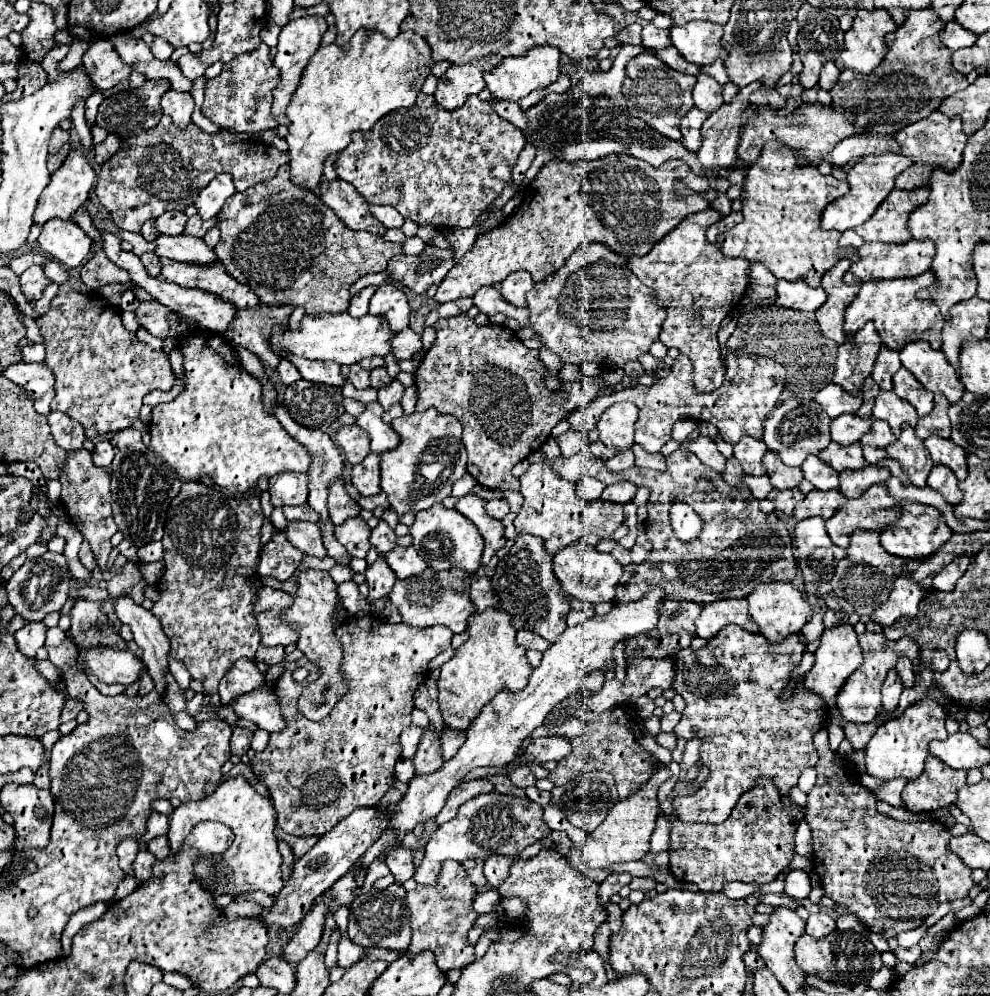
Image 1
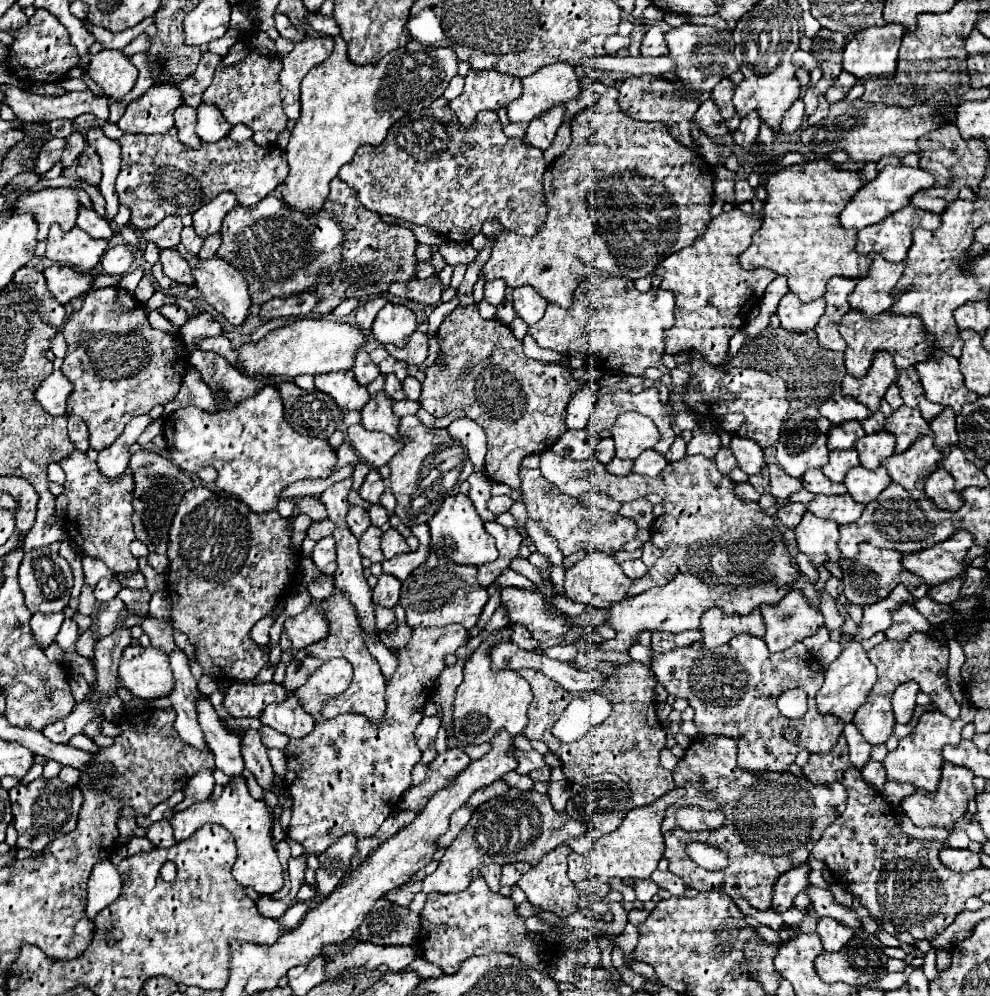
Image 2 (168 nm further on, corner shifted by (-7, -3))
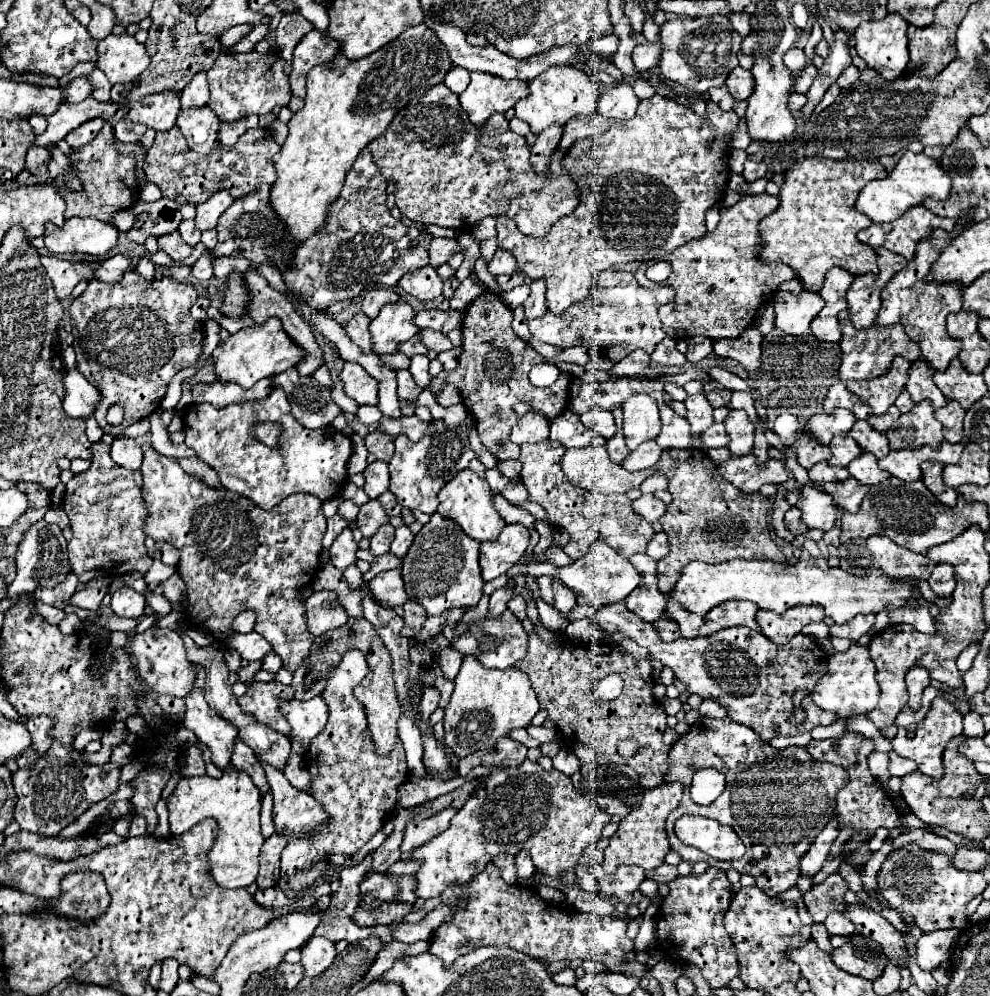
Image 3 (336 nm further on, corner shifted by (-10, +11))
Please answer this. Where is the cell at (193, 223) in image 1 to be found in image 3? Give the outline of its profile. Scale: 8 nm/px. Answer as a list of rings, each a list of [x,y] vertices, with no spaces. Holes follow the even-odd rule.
[[[193,219],[181,221],[181,225],[179,225],[179,229],[177,229],[177,231],[181,233],[183,241],[185,241],[185,243],[189,243],[191,247],[193,247],[193,245],[197,245],[197,243],[199,243],[199,239],[201,239],[201,231],[195,227]]]

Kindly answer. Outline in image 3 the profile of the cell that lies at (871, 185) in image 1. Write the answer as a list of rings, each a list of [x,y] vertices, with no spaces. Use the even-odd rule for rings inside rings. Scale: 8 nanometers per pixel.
[[[905,151],[903,157],[897,161],[895,169],[887,177],[873,179],[865,185],[865,189],[861,189],[855,201],[855,209],[867,215],[873,223],[889,223],[889,221],[895,221],[909,207],[923,203],[923,197],[935,197],[943,201],[947,199],[949,191],[951,191],[951,179],[935,159],[923,153]]]

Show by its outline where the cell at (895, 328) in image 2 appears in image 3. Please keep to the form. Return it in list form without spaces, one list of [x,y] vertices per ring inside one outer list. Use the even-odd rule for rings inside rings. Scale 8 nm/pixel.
[[[843,311],[839,317],[841,319],[841,367],[839,367],[839,379],[841,381],[849,381],[849,379],[871,379],[871,377],[879,377],[883,375],[893,357],[895,355],[903,355],[907,361],[915,361],[917,357],[921,357],[919,353],[919,345],[915,345],[915,341],[911,341],[903,329],[903,325],[889,325],[889,327],[879,327],[879,325],[871,325],[867,329],[855,329],[851,325],[849,319],[849,311]]]

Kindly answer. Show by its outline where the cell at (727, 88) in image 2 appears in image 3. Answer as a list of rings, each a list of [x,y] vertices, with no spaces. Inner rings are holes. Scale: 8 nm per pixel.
[[[735,67],[735,69],[729,73],[725,85],[727,85],[727,89],[729,89],[729,93],[733,95],[735,101],[747,99],[747,97],[751,95],[751,85],[753,85],[753,81],[751,81],[751,71],[747,71],[747,69],[743,69],[743,67]]]

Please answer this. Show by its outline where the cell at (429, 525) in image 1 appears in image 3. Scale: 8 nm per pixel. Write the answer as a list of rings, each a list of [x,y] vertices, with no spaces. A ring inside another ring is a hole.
[[[465,469],[457,473],[441,491],[439,491],[439,507],[437,513],[455,521],[465,535],[469,535],[475,541],[495,541],[505,525],[503,517],[493,509],[491,491],[485,479],[479,479],[471,469]]]

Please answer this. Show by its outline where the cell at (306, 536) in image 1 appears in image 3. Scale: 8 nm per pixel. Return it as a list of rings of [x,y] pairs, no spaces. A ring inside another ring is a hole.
[[[347,527],[347,529],[343,529],[339,535],[337,535],[337,539],[333,541],[333,545],[331,545],[331,549],[329,549],[329,559],[331,559],[331,563],[337,567],[337,569],[345,569],[347,565],[351,565],[351,563],[355,563],[357,561],[357,557],[355,557],[355,553],[357,553],[357,543],[353,541],[353,533],[351,533],[351,529]]]

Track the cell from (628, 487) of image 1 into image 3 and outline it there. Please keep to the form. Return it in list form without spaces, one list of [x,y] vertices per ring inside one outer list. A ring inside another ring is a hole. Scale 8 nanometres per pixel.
[[[647,493],[647,495],[641,495],[639,499],[633,501],[633,509],[635,509],[635,513],[639,513],[645,521],[655,523],[655,521],[665,513],[665,503],[663,503],[661,499],[657,499],[655,495]]]

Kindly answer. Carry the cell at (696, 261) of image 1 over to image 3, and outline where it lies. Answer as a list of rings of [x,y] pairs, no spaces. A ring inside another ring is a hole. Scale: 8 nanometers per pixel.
[[[767,193],[745,195],[733,207],[723,207],[721,221],[715,231],[705,233],[701,239],[687,241],[685,245],[665,255],[665,261],[671,263],[671,275],[663,283],[655,283],[645,277],[649,263],[643,263],[637,269],[635,277],[643,287],[675,287],[675,301],[659,309],[659,319],[667,335],[735,339],[745,331],[747,325],[757,319],[759,305],[769,299],[783,281],[795,277],[791,267],[781,263],[767,265],[761,263],[759,257],[755,257],[753,247],[759,243],[757,225],[761,217],[773,213],[775,207],[779,207],[779,199]]]

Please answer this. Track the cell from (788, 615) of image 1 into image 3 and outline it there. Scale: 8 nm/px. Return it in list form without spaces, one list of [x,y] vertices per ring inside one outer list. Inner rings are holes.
[[[797,605],[795,609],[789,609],[783,615],[771,613],[761,609],[757,613],[757,623],[761,627],[761,633],[767,635],[773,643],[789,643],[793,639],[793,635],[797,635],[805,625],[815,623],[815,621],[823,621],[823,607],[821,605]]]

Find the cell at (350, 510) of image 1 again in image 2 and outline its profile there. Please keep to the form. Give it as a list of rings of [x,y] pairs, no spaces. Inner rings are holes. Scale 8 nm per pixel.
[[[350,507],[350,513],[348,513],[348,527],[350,531],[358,537],[362,535],[368,527],[370,527],[370,517],[368,517],[368,511],[362,509],[362,507]]]

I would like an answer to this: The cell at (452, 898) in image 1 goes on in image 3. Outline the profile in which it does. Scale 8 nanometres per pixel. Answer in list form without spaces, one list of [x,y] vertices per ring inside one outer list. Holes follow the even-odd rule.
[[[487,863],[487,867],[467,885],[449,885],[443,891],[441,901],[453,909],[453,919],[437,927],[429,951],[443,959],[445,967],[451,967],[459,955],[475,947],[509,945],[547,963],[575,957],[595,959],[613,973],[635,977],[643,977],[647,973],[647,967],[643,963],[623,961],[623,957],[633,951],[633,941],[625,935],[627,925],[623,919],[611,915],[565,911],[563,907],[541,901],[533,887],[507,885],[499,877],[499,869],[495,867],[495,863]],[[461,899],[467,903],[463,909],[457,907]]]

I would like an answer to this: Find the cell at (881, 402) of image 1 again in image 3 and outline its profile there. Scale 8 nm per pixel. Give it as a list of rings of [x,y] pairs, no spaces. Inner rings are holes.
[[[921,401],[911,411],[903,413],[895,427],[885,433],[891,449],[915,449],[921,445],[937,447],[943,441],[943,435],[941,423],[933,417],[933,411],[931,401]]]

